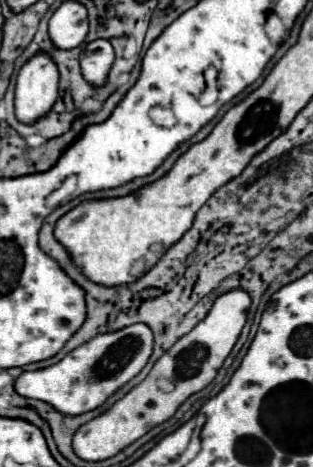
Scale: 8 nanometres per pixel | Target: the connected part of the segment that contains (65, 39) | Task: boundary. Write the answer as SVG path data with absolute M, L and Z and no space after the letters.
M66 1L50 17L50 39L58 49L78 47L86 33L88 13L84 13L84 5L76 5L76 1Z

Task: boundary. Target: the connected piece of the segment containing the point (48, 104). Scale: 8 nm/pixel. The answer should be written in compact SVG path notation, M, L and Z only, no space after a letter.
M32 57L16 81L16 117L20 123L34 125L46 117L59 96L59 72L48 57Z

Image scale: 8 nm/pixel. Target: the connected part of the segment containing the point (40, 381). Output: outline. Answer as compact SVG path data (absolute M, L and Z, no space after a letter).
M130 325L128 329L120 329L120 333L104 333L100 337L94 337L92 341L76 347L72 353L68 353L68 357L64 357L56 365L50 365L46 369L36 369L36 371L24 371L16 379L14 389L22 397L40 399L40 401L52 405L58 413L76 417L76 415L94 411L96 407L104 405L104 401L110 395L114 395L124 383L128 383L134 375L140 373L140 369L146 365L150 353L152 353L152 331L148 329L148 325Z

